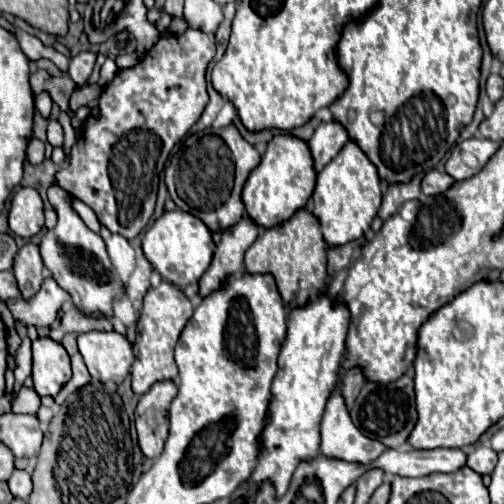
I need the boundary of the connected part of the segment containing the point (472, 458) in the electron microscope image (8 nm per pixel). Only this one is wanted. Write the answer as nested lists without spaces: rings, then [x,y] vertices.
[[[474,446],[468,450],[468,460],[466,466],[476,470],[478,474],[492,474],[492,468],[496,466],[496,452],[488,446]]]

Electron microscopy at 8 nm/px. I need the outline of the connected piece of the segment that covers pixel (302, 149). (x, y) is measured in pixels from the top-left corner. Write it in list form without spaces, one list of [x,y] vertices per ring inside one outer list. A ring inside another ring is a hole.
[[[276,134],[268,142],[262,162],[250,172],[244,184],[242,200],[244,200],[248,216],[258,226],[272,228],[288,220],[296,210],[308,204],[314,184],[316,184],[316,170],[314,170],[314,160],[312,160],[308,142],[290,134]]]

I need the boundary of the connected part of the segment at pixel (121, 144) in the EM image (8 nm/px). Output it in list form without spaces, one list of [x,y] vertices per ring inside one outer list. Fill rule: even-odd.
[[[194,28],[182,34],[160,38],[154,48],[134,68],[120,70],[116,78],[104,88],[100,96],[100,118],[88,118],[78,144],[72,148],[70,164],[66,170],[58,170],[54,182],[64,188],[72,198],[88,204],[102,226],[128,240],[136,238],[148,224],[156,206],[158,178],[164,170],[164,162],[174,144],[192,128],[208,104],[206,92],[206,68],[216,54],[214,40]]]

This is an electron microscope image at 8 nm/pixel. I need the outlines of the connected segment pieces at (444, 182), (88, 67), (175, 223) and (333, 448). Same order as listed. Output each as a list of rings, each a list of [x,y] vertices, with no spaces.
[[[430,170],[424,178],[422,178],[422,192],[424,194],[440,194],[444,190],[448,190],[450,186],[454,184],[454,178],[448,176],[446,172],[440,172],[440,170]]]
[[[80,52],[80,54],[72,56],[72,58],[70,58],[70,70],[68,70],[70,78],[72,78],[78,86],[86,84],[88,78],[90,78],[90,74],[92,74],[94,62],[96,62],[96,54],[92,54],[92,52]]]
[[[182,210],[164,212],[160,218],[156,218],[142,240],[142,248],[146,258],[152,262],[154,270],[158,270],[164,280],[180,288],[186,288],[188,284],[198,282],[200,276],[210,266],[212,254],[214,254],[214,242],[208,226],[198,216]]]
[[[340,382],[328,398],[322,422],[320,422],[322,452],[332,458],[368,464],[376,460],[386,446],[378,440],[364,436],[350,420],[346,402],[340,394]]]

